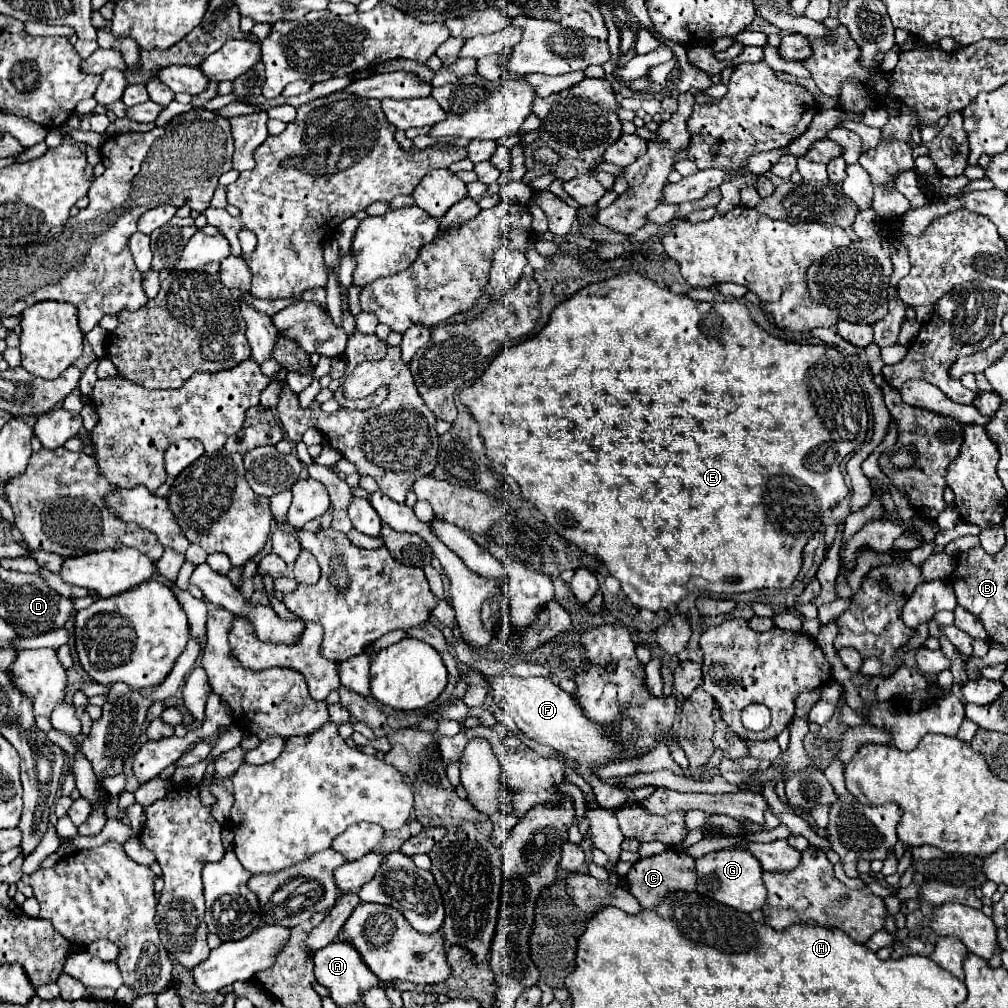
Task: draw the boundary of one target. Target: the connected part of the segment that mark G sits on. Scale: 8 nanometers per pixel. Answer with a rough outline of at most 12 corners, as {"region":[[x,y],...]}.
{"region":[[748,850],[696,860],[696,892],[740,912],[766,902]]}

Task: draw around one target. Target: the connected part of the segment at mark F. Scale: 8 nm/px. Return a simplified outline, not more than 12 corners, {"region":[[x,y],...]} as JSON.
{"region":[[486,676],[526,738],[578,762],[600,806],[626,800],[592,774],[620,744],[552,678]]}

